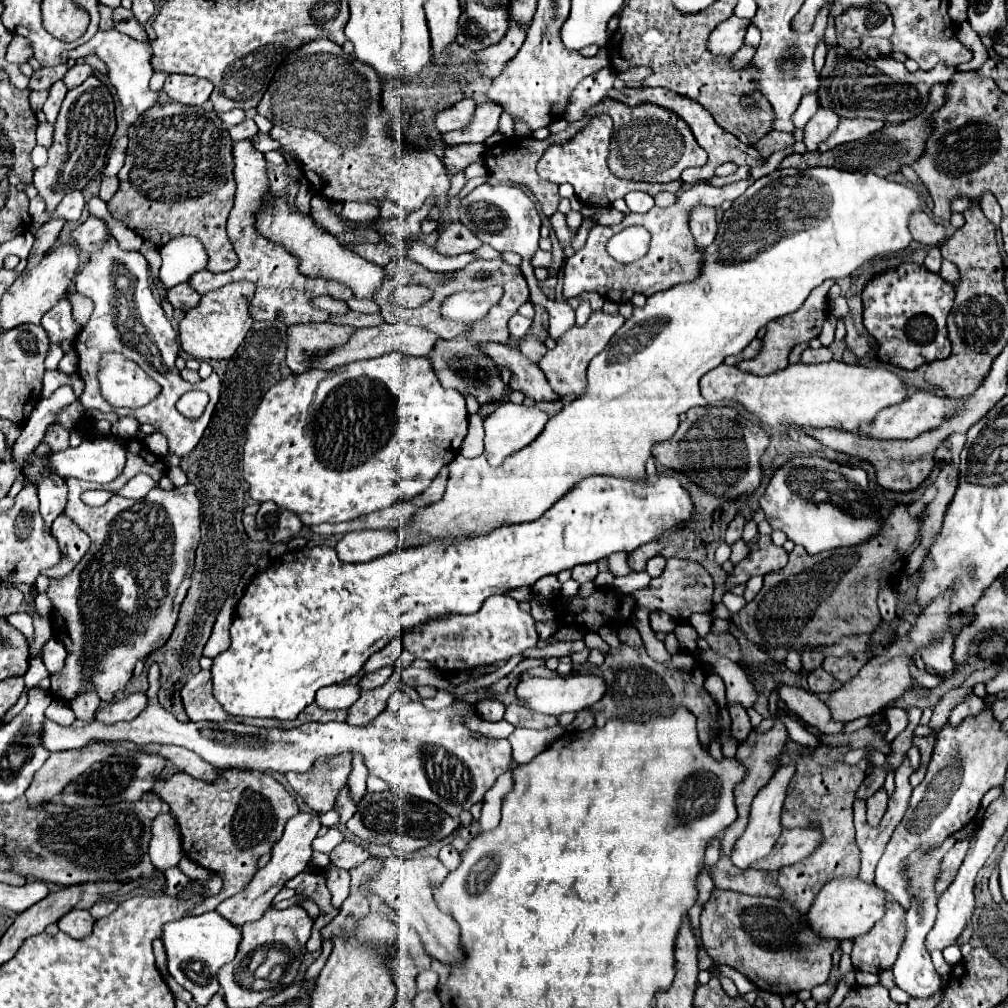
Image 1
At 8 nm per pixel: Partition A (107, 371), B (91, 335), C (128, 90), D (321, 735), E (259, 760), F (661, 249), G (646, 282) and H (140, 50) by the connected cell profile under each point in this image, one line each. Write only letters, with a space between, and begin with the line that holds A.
A
B
C H
D E
F G

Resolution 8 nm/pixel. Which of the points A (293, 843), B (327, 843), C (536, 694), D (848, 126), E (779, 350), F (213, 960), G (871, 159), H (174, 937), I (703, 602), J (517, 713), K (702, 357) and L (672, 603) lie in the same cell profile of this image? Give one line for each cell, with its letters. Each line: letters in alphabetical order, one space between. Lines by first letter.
A
B
C
D
E
F H
G
I L
J
K

